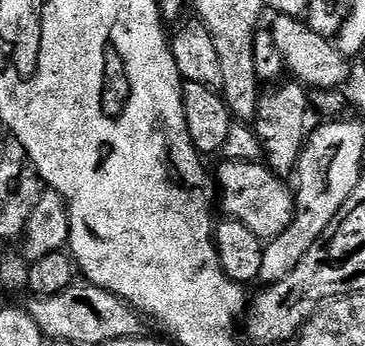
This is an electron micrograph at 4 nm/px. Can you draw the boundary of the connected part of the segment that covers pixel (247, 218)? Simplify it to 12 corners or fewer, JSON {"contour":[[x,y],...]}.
{"contour":[[224,161],[221,210],[274,240],[295,220],[288,183],[262,161]]}

